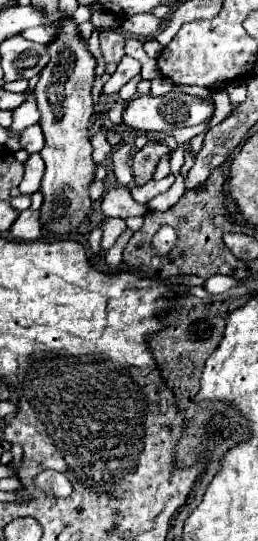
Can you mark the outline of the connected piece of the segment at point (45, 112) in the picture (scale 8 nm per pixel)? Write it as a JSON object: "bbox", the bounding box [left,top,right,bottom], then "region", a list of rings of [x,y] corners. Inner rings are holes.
{"bbox":[34,18,96,234],"region":[[[66,18],[60,26],[58,38],[48,44],[50,62],[40,72],[40,82],[34,88],[36,104],[40,110],[40,126],[46,138],[46,146],[40,152],[46,162],[46,172],[42,178],[42,224],[48,234],[66,234],[86,218],[90,210],[88,186],[94,182],[96,164],[92,160],[92,144],[88,138],[90,120],[94,116],[92,84],[96,58],[90,54],[88,44],[76,34],[78,26],[72,18]]]}

